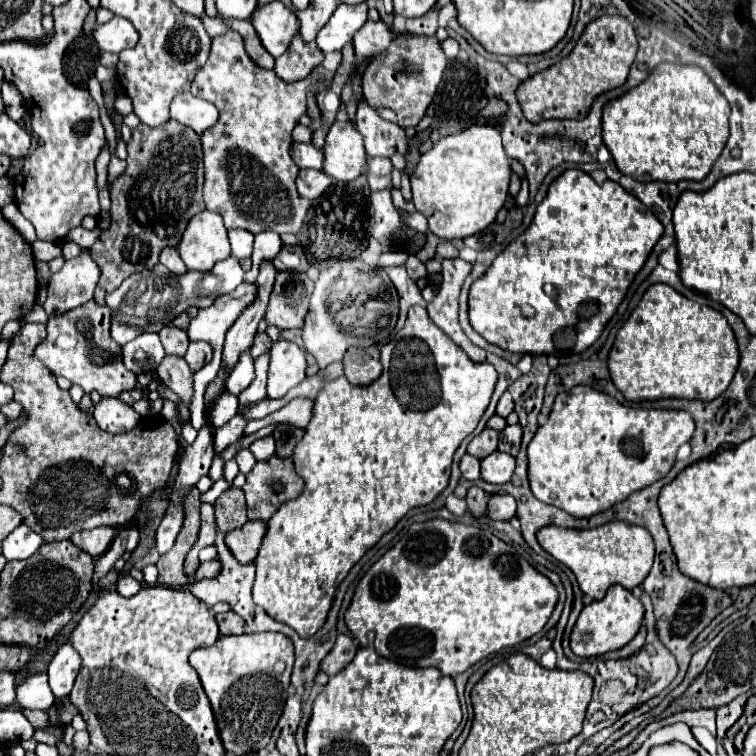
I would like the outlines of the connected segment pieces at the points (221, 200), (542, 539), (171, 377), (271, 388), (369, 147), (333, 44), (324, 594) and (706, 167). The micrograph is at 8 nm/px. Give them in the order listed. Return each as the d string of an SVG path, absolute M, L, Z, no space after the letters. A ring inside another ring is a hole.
M229 30L223 36L213 38L213 46L209 52L207 64L197 72L191 94L209 100L219 110L219 120L201 134L203 144L203 170L205 170L205 186L203 186L203 200L207 210L217 212L225 220L225 228L243 228L253 234L273 230L277 234L291 232L297 234L305 222L309 200L299 198L295 188L295 176L299 172L297 164L289 156L291 148L291 132L299 124L301 116L307 116L307 92L311 86L317 86L317 94L331 88L335 72L317 66L311 74L297 82L285 82L275 74L275 70L259 68L245 52L243 36L235 30Z
M607 522L591 530L569 530L555 524L549 524L537 532L537 540L555 560L563 562L577 578L579 588L589 594L593 600L605 596L611 584L621 584L627 590L639 586L651 570L655 544L651 534L627 522Z
M165 356L159 366L157 366L157 378L163 380L175 394L181 398L179 410L179 420L181 424L189 422L189 400L191 400L191 386L193 386L193 370L185 364L185 358L179 356Z
M279 340L279 344L271 348L267 396L283 398L291 388L295 388L307 378L305 370L307 370L305 350L293 342Z
M361 102L355 116L355 126L365 140L367 156L393 156L395 152L405 154L407 136L405 130L393 122L385 122L367 102Z
M339 4L329 22L317 32L317 46L323 54L341 52L341 48L353 40L353 34L367 22L367 4Z
M411 306L409 308L409 314L407 314L407 320L405 320L405 326L395 334L395 338L391 342L387 342L383 348L381 348L381 364L383 364L383 374L367 384L367 386L353 386L345 376L337 378L337 380L331 380L327 382L321 392L317 394L315 398L315 406L313 406L313 416L311 416L311 422L307 424L305 428L305 434L303 438L297 442L295 446L295 452L293 452L293 464L295 464L295 472L299 472L299 476L303 478L305 482L305 488L301 492L301 496L297 496L295 500L287 502L287 504L281 504L281 508L269 518L267 522L267 534L263 538L263 544L261 544L261 550L259 550L259 556L255 558L255 566L257 566L257 576L255 576L255 584L253 584L253 600L255 604L259 604L267 614L271 614L271 618L275 618L277 622L283 622L291 628L295 628L299 632L299 636L307 638L307 636L313 636L325 622L327 618L327 612L331 608L331 602L333 602L333 596L335 596L335 590L337 586L343 582L343 578L347 576L347 572L353 568L353 564L373 546L379 542L379 538L389 532L411 508L415 506L425 506L429 504L431 500L435 500L447 486L449 482L449 476L451 476L451 462L453 462L453 454L455 450L459 448L459 444L463 442L465 436L469 436L479 418L483 416L489 400L491 400L491 394L493 394L493 388L497 384L497 370L483 362L483 364L477 364L473 362L429 316L427 316L427 310L421 308L421 306Z
M659 64L639 86L603 106L603 144L609 148L619 172L639 182L701 180L709 174L729 138L729 102L699 66Z

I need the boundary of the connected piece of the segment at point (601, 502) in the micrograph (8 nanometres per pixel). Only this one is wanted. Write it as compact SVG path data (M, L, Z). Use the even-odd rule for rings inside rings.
M575 386L569 392L557 394L547 422L535 432L527 446L527 476L531 492L537 500L557 506L571 516L593 516L617 502L623 502L629 494L661 480L671 470L679 446L689 442L693 432L695 422L685 410L631 408L591 386Z

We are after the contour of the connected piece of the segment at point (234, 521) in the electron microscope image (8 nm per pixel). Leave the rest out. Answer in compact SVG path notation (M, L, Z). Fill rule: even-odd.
M231 486L217 498L215 522L217 522L217 532L229 532L247 522L247 504L241 488Z

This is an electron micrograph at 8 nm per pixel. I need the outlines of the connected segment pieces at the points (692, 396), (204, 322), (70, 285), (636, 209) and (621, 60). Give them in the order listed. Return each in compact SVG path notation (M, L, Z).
M653 284L643 294L629 320L621 326L609 352L609 374L615 388L631 402L655 398L687 398L687 400L713 400L727 390L739 364L737 340L725 320L715 308L697 304L667 284Z
M241 284L231 294L225 294L217 298L211 306L201 308L199 314L191 320L187 328L187 336L191 342L211 342L211 348L217 358L221 358L223 352L223 340L225 332L231 328L239 312L255 300L255 286L253 284Z
M81 250L73 260L65 260L61 272L53 274L49 294L43 304L47 314L61 314L93 300L93 290L99 282L101 270L93 260L91 250Z
M565 170L551 182L547 196L537 206L531 226L507 244L489 270L471 284L471 326L487 342L511 352L553 356L579 354L599 338L661 234L663 224L657 216L621 184L611 180L597 184L583 170Z
M613 14L589 22L569 56L549 66L547 70L529 76L519 84L515 94L521 104L523 116L529 122L541 122L547 118L583 118L595 96L615 86L621 86L627 80L627 72L631 62L635 60L635 54L637 36L627 18Z

